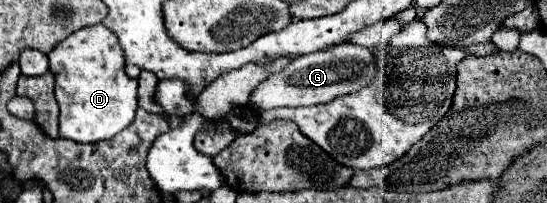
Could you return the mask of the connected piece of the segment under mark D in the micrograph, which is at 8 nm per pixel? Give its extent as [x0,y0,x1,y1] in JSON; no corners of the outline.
[49,25,137,143]

